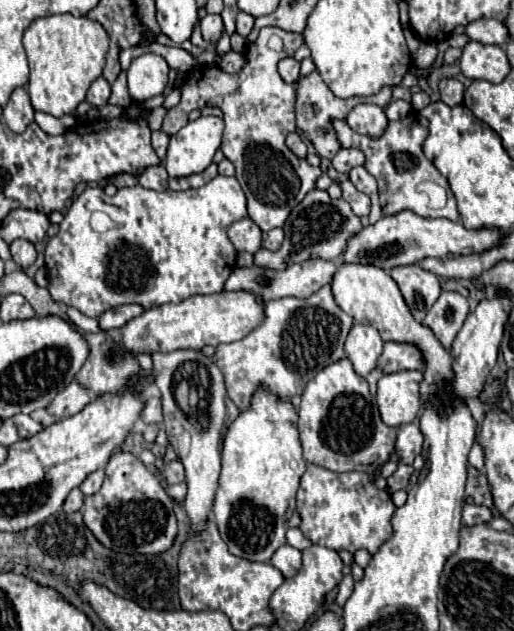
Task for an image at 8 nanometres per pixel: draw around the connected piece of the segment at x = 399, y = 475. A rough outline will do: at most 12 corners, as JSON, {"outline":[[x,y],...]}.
{"outline":[[399,463],[397,471],[387,479],[389,491],[407,489],[415,469]]}

